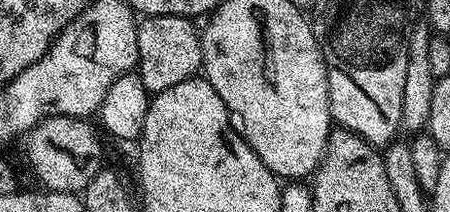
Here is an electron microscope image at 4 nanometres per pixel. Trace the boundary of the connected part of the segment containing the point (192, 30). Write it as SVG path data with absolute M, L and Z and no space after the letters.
M146 16L137 23L138 74L149 94L170 90L201 71L200 32L192 24L187 16Z

